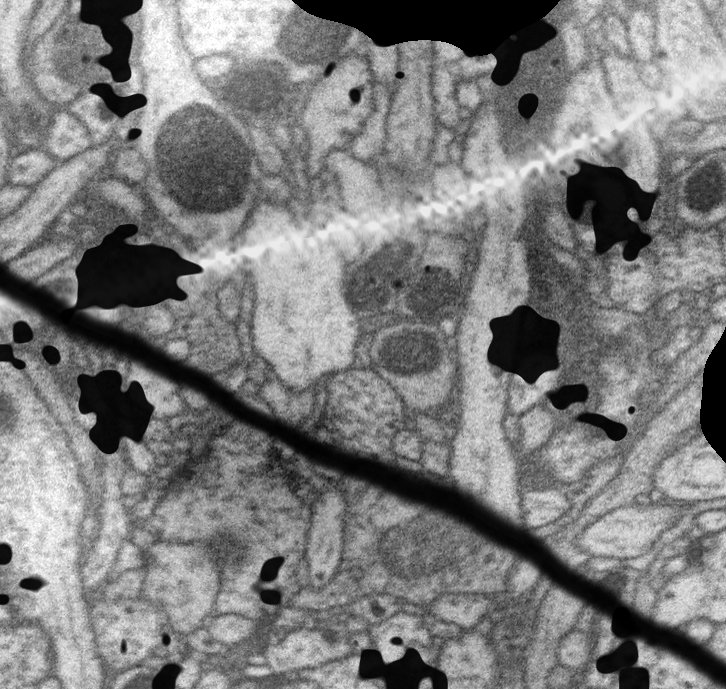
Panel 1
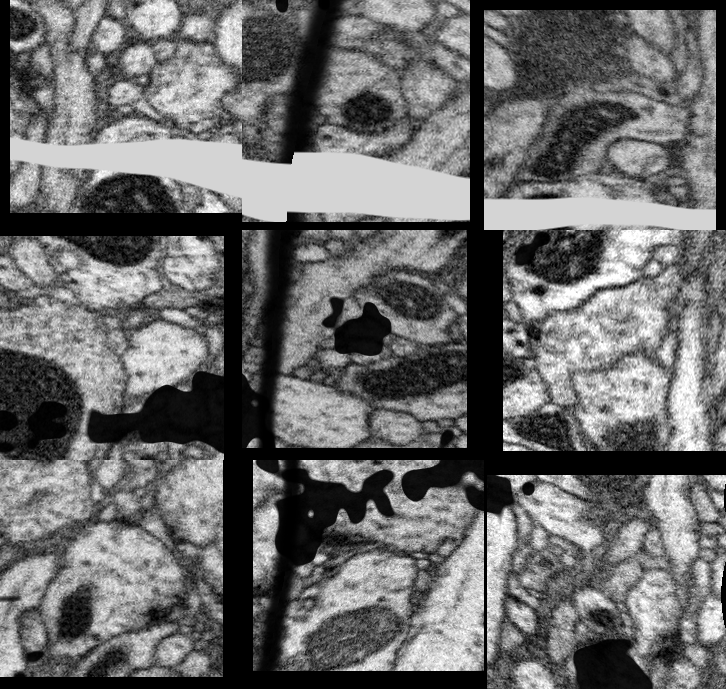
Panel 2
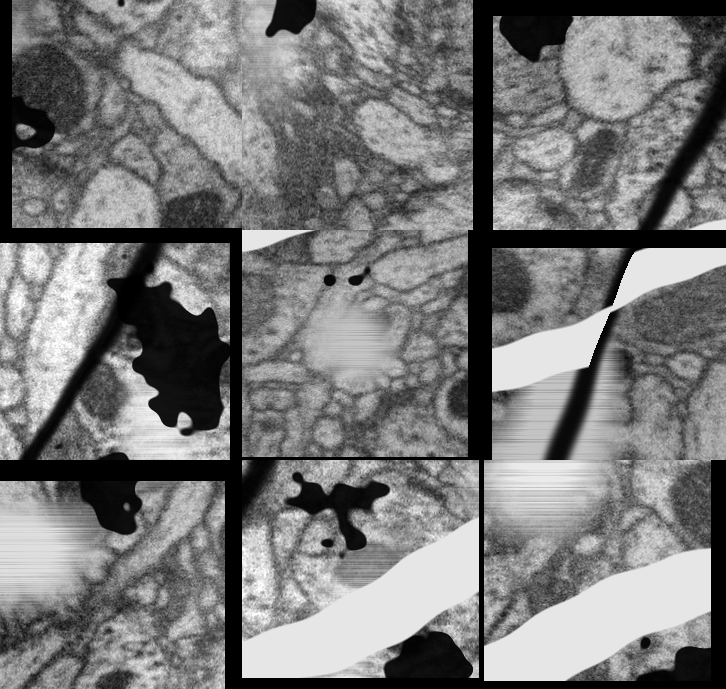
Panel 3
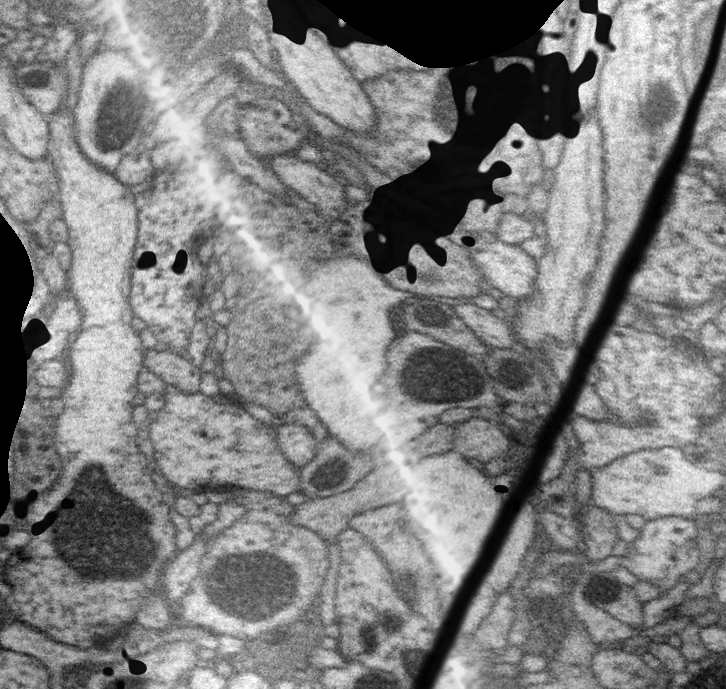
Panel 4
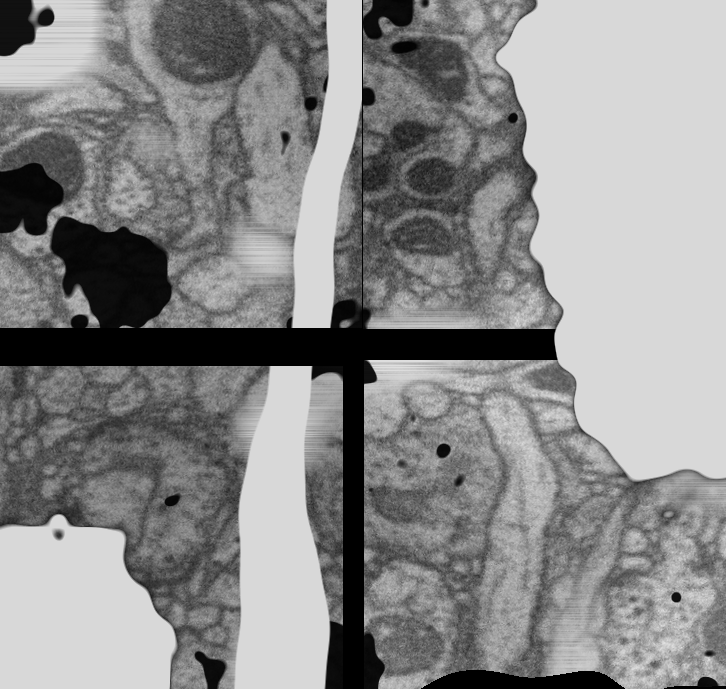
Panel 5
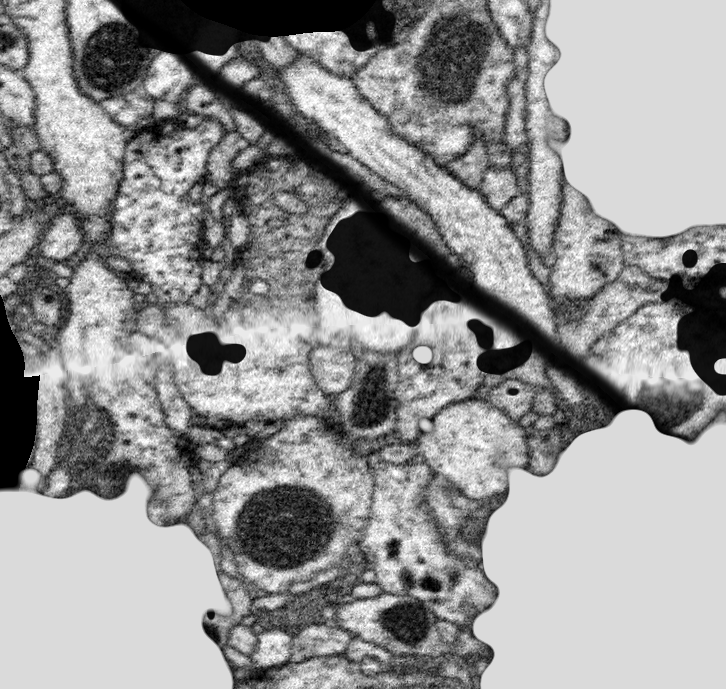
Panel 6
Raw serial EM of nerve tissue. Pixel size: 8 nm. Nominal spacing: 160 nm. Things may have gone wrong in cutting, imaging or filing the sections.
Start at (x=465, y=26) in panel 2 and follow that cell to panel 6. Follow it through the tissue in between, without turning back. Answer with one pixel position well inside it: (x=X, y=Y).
(x=499, y=186)

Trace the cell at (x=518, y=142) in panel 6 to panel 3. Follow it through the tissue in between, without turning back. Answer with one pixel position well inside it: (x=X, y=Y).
(x=19, y=307)

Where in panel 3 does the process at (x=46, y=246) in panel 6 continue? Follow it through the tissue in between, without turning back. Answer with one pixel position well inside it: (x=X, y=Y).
(x=52, y=686)

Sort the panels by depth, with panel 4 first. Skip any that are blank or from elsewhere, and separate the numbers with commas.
4, 6, 3, 1, 5, 2

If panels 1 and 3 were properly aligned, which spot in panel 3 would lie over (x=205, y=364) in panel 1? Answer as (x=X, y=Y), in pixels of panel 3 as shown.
(x=514, y=94)

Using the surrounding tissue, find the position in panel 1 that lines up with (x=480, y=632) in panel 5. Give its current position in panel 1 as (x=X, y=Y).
(x=478, y=685)

